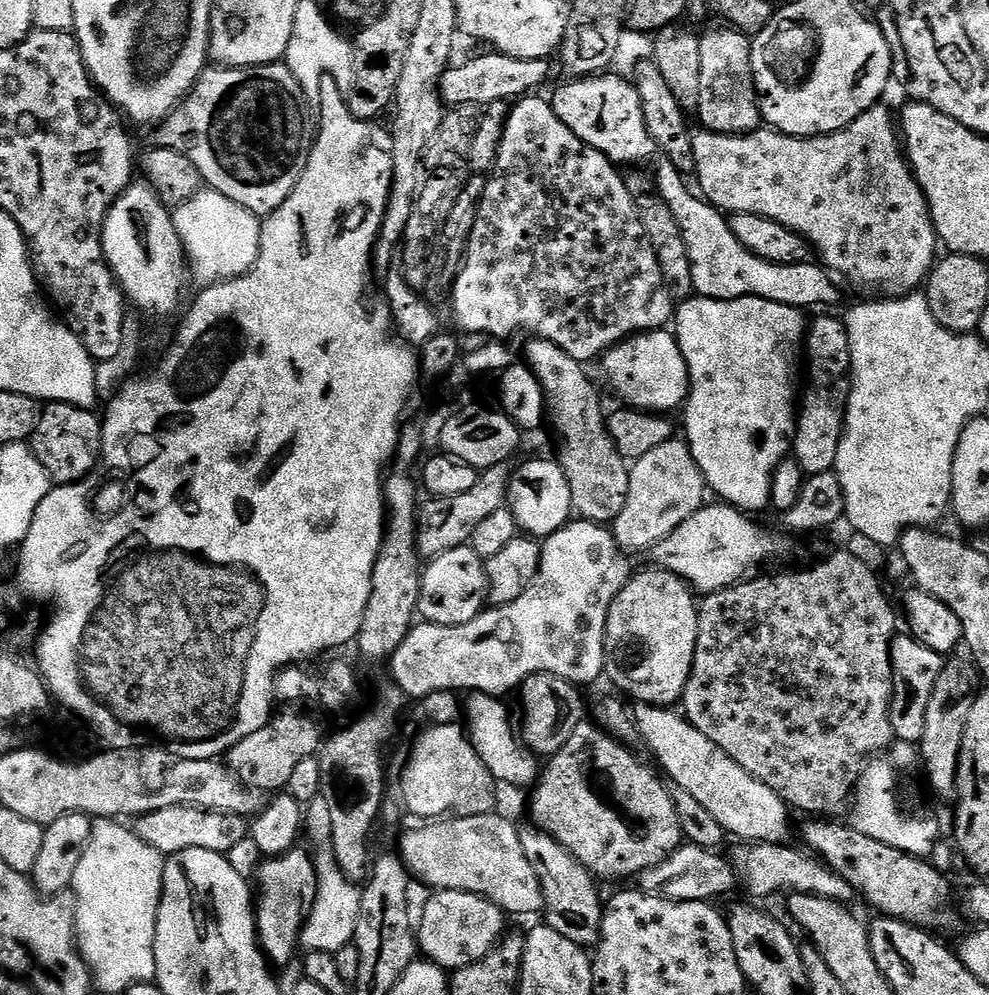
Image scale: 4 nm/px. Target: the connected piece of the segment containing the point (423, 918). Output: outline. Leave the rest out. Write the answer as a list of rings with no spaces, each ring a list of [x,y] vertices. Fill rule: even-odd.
[[[436,892],[429,896],[432,897],[425,902],[424,913],[418,916],[418,927],[415,929],[419,951],[427,963],[436,964],[445,970],[465,968],[486,958],[505,935],[505,912],[484,896],[475,896],[469,892]]]

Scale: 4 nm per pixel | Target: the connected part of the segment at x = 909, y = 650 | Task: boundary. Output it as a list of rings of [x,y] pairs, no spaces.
[[[913,635],[893,636],[892,677],[896,683],[894,696],[898,702],[892,705],[892,734],[897,741],[905,740],[912,746],[919,745],[926,730],[926,710],[930,706],[930,694],[934,694],[934,686],[937,685],[944,667],[945,657],[920,644]]]

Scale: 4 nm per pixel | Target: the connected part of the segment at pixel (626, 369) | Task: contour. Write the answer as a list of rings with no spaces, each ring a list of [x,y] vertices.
[[[671,331],[642,332],[638,336],[629,336],[621,344],[609,348],[602,357],[602,363],[609,386],[628,403],[625,405],[629,409],[672,414],[688,399],[688,363],[680,349],[680,341]]]

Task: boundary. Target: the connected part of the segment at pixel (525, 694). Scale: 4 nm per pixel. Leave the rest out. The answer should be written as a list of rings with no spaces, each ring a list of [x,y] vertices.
[[[539,672],[524,680],[518,689],[518,697],[520,696],[520,704],[524,707],[522,743],[529,752],[540,758],[551,758],[558,750],[562,750],[562,746],[566,746],[566,742],[570,742],[570,734],[574,734],[577,726],[586,720],[584,700],[580,697],[580,692],[577,685],[549,672]]]

